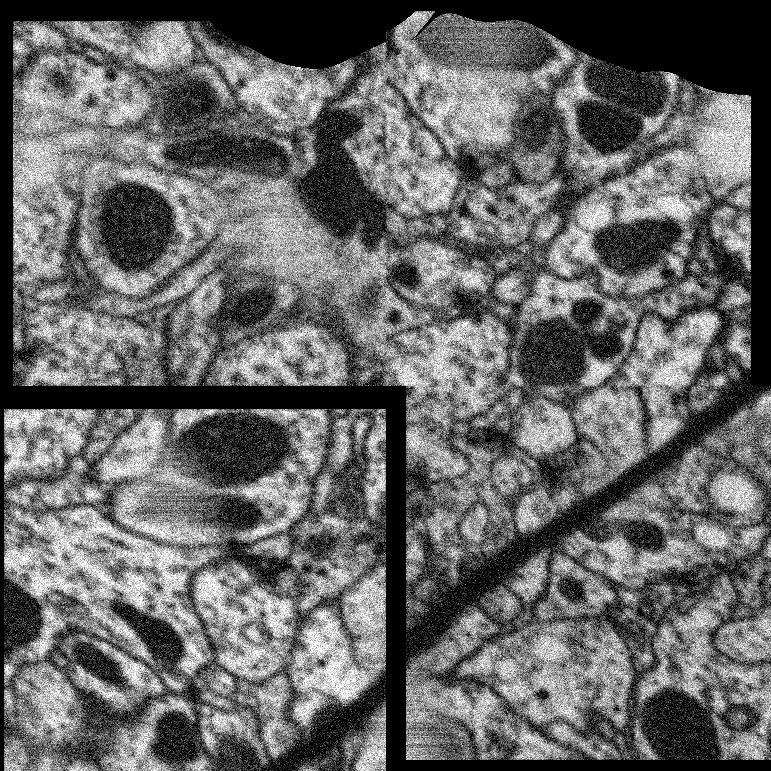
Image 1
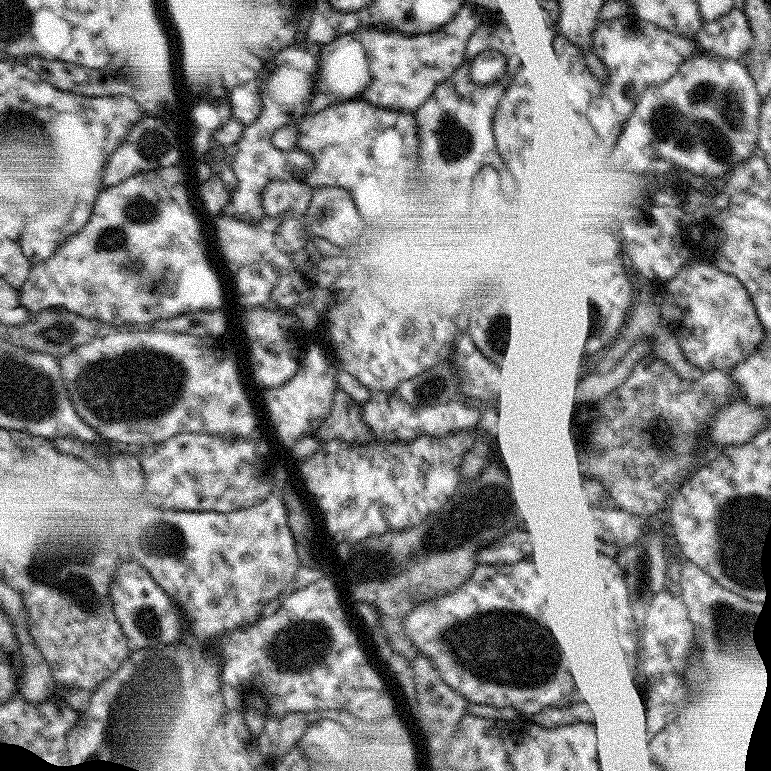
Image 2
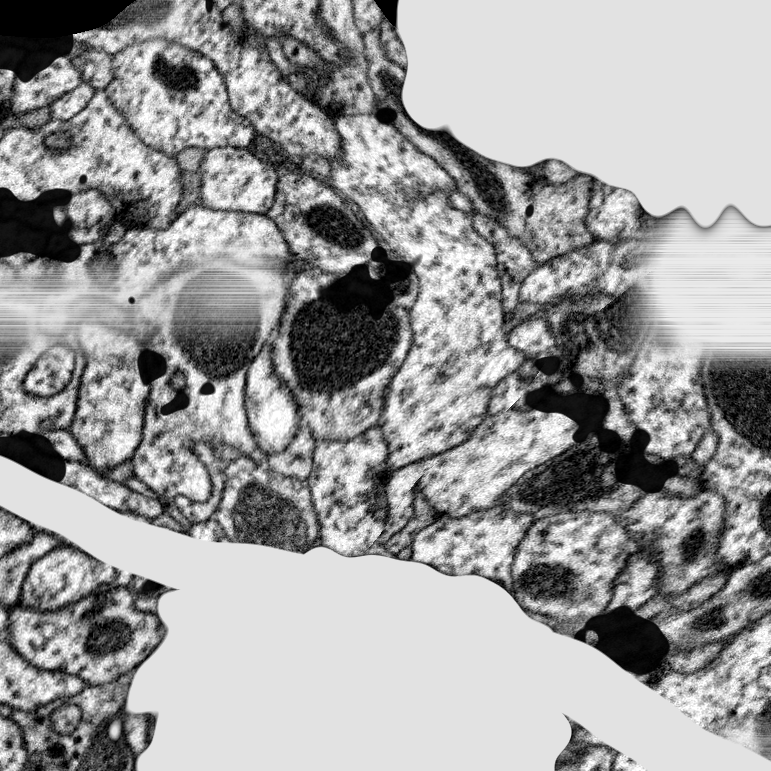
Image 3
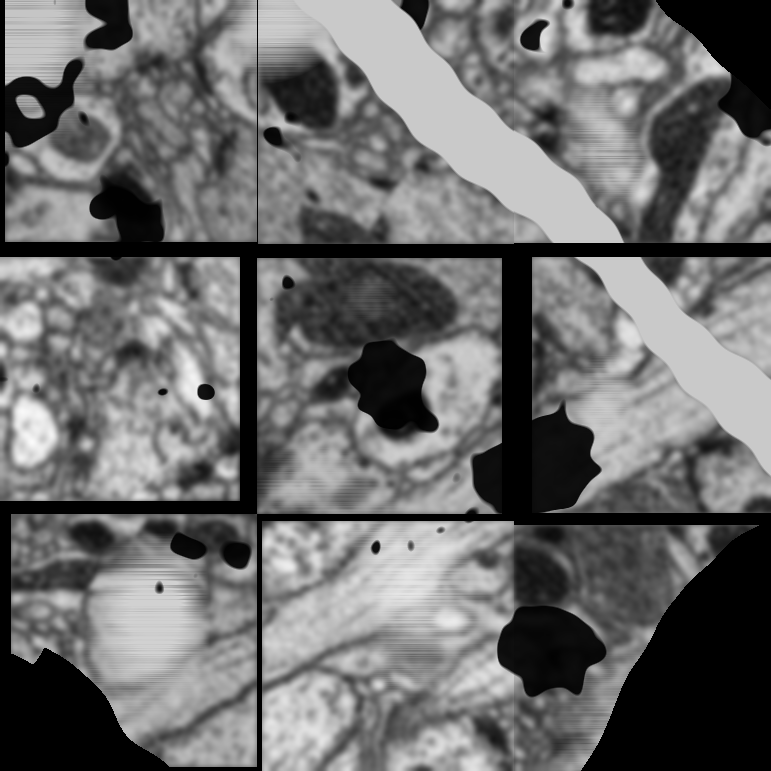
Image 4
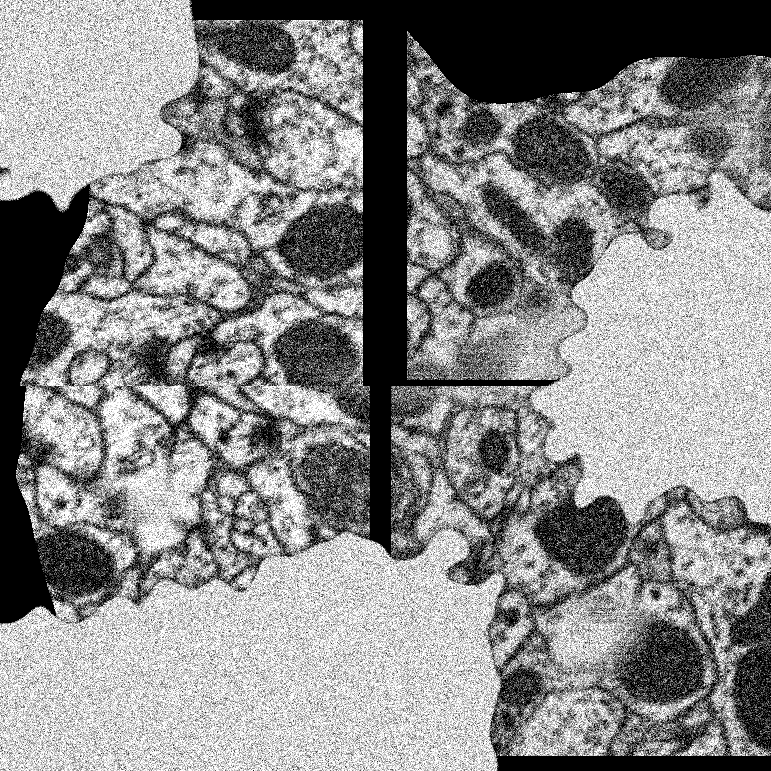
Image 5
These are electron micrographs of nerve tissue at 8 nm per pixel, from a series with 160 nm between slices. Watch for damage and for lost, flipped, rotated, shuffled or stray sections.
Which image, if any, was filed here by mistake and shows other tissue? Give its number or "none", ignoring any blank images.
4

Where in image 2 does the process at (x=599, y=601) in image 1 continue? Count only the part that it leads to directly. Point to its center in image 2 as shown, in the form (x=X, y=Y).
(x=151, y=145)

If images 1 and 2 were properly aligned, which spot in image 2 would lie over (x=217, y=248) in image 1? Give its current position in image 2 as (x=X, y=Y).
(x=502, y=570)

